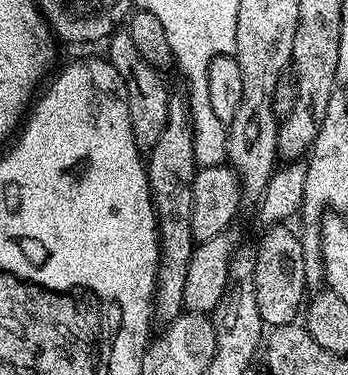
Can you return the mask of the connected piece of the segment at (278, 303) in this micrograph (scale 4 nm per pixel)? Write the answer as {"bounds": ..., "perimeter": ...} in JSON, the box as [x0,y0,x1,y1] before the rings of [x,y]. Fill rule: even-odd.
{"bounds":[254,225,306,329],"perimeter":[[[272,225],[265,231],[268,232],[261,237],[260,244],[255,244],[254,247],[256,256],[254,281],[258,297],[258,313],[265,328],[271,329],[297,322],[298,312],[306,299],[306,294],[304,295],[306,284],[300,235],[292,232],[288,225]],[[296,310],[298,310],[297,315]]]}

